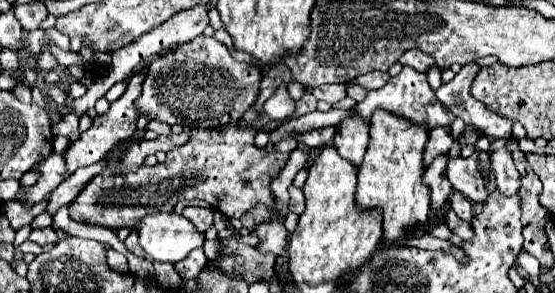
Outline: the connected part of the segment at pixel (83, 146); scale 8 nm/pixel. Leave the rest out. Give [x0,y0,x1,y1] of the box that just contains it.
[65,58,153,174]

